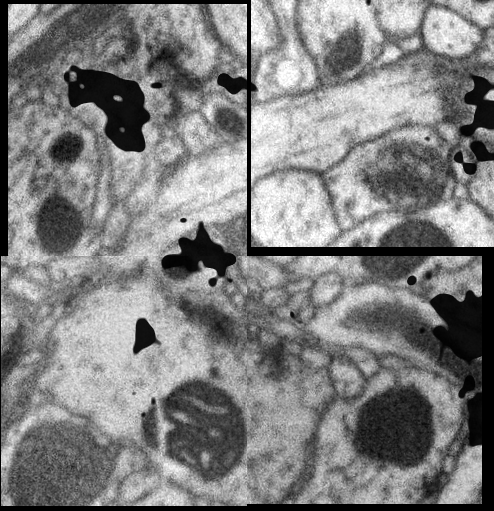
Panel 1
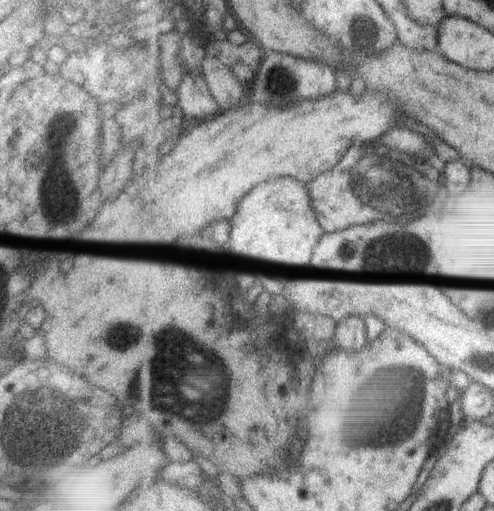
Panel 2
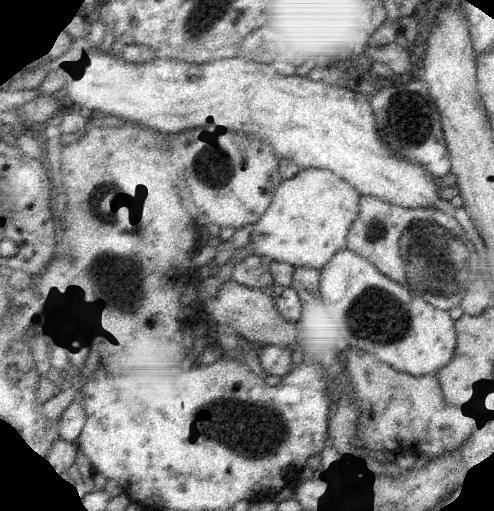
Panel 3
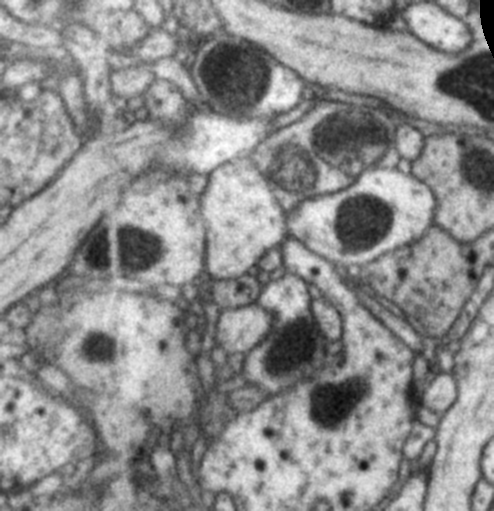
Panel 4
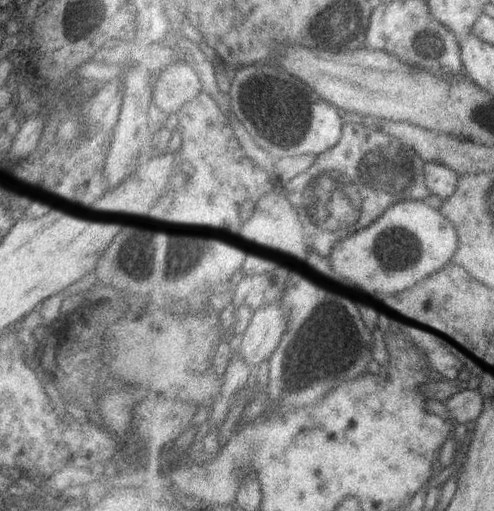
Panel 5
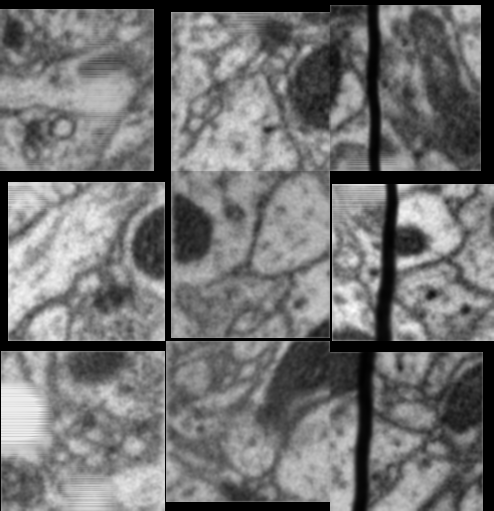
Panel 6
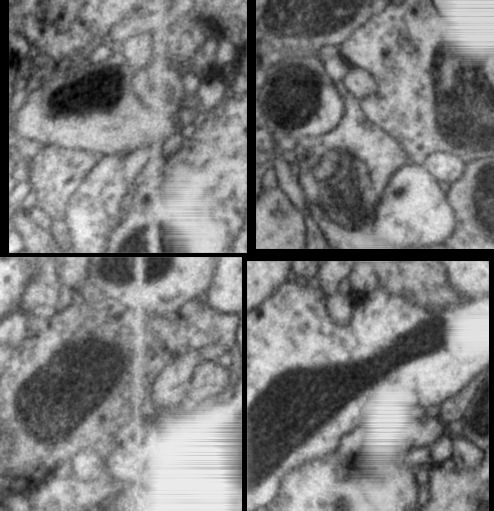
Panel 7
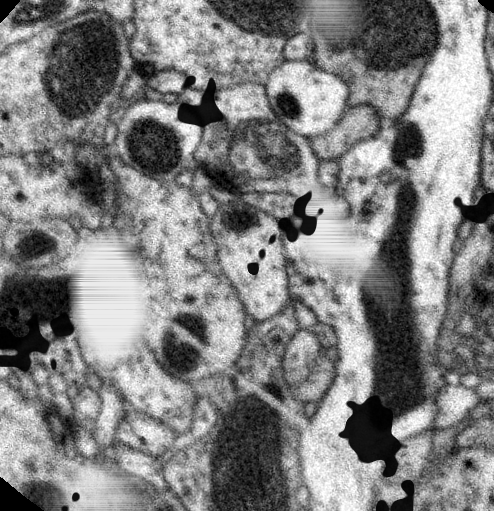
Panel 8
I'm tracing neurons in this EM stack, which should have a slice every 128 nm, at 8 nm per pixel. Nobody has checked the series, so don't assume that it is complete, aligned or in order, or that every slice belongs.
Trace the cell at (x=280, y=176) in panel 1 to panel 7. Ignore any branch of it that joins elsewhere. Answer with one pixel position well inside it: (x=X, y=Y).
(x=271, y=242)

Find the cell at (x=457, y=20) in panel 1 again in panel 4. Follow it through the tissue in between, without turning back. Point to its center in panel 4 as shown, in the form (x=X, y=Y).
(x=432, y=22)

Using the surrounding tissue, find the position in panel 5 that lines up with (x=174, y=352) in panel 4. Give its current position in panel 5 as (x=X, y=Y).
(x=212, y=356)

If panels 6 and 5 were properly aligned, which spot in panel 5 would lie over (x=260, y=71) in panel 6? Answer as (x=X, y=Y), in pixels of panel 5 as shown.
(x=212, y=98)

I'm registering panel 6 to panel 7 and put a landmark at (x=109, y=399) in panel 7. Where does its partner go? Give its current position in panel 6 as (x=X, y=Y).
(x=137, y=383)

